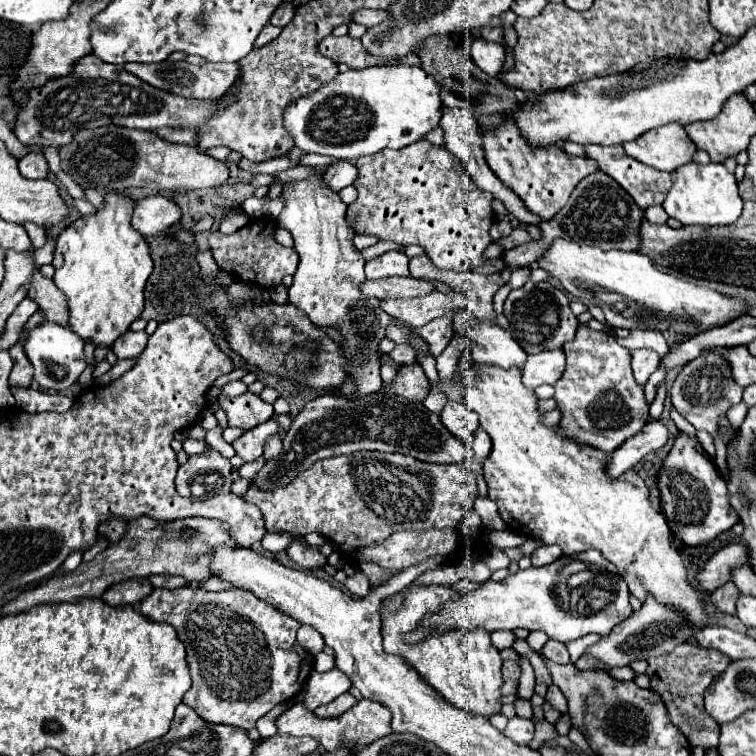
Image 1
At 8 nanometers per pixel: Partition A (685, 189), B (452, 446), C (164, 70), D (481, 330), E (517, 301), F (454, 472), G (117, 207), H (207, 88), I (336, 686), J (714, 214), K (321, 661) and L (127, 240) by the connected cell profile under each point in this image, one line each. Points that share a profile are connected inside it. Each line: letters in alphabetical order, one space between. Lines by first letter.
A J
B
C H
D
E
F
G L
I
K

